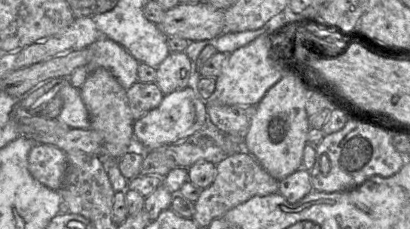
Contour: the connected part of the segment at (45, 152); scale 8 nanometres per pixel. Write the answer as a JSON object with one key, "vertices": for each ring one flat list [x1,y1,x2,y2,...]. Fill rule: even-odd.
{"vertices":[[34,144,28,155,28,169,38,182,59,191,67,170,67,154,54,145]]}

